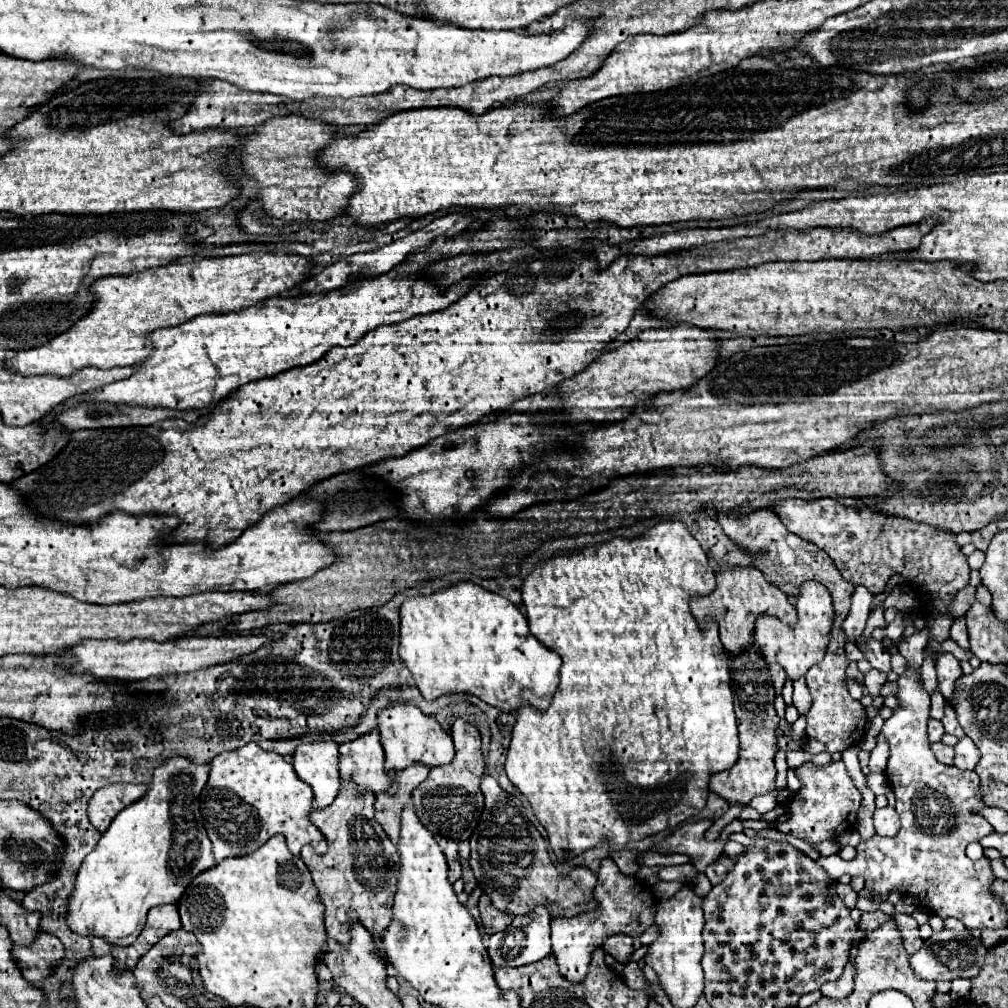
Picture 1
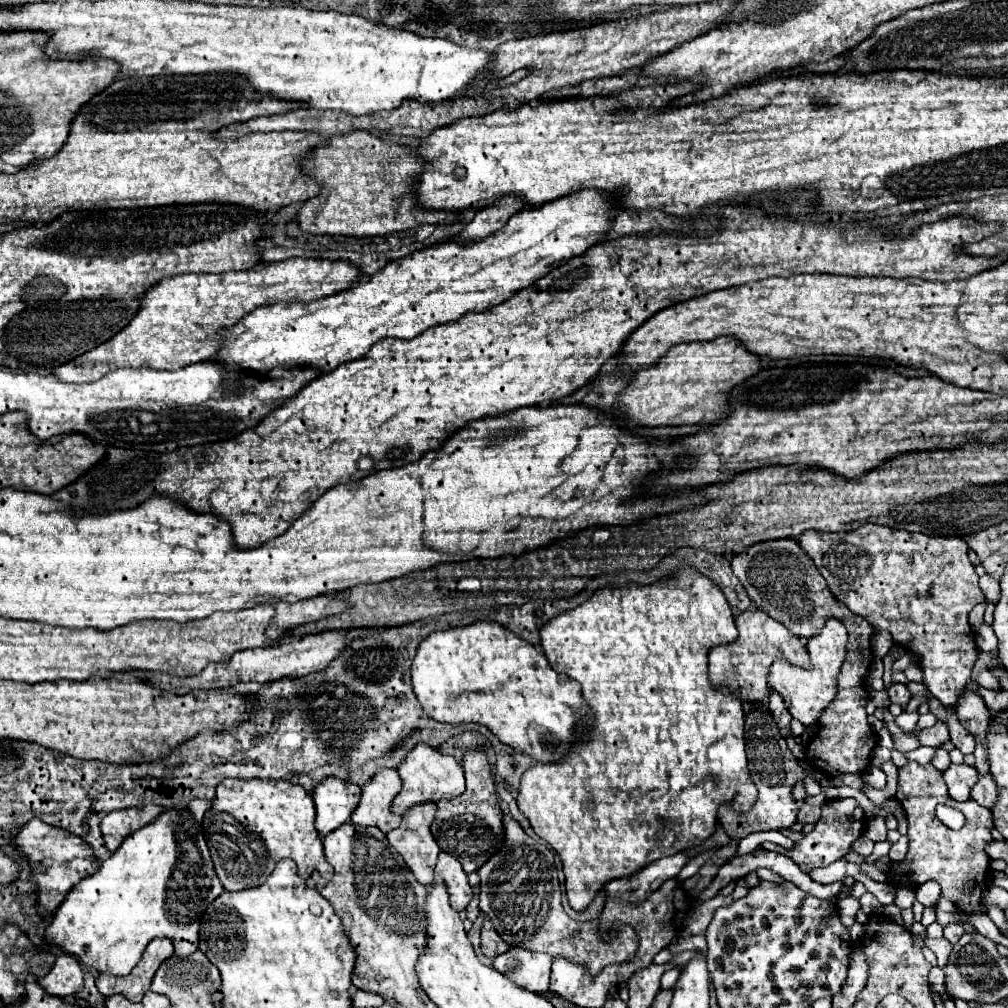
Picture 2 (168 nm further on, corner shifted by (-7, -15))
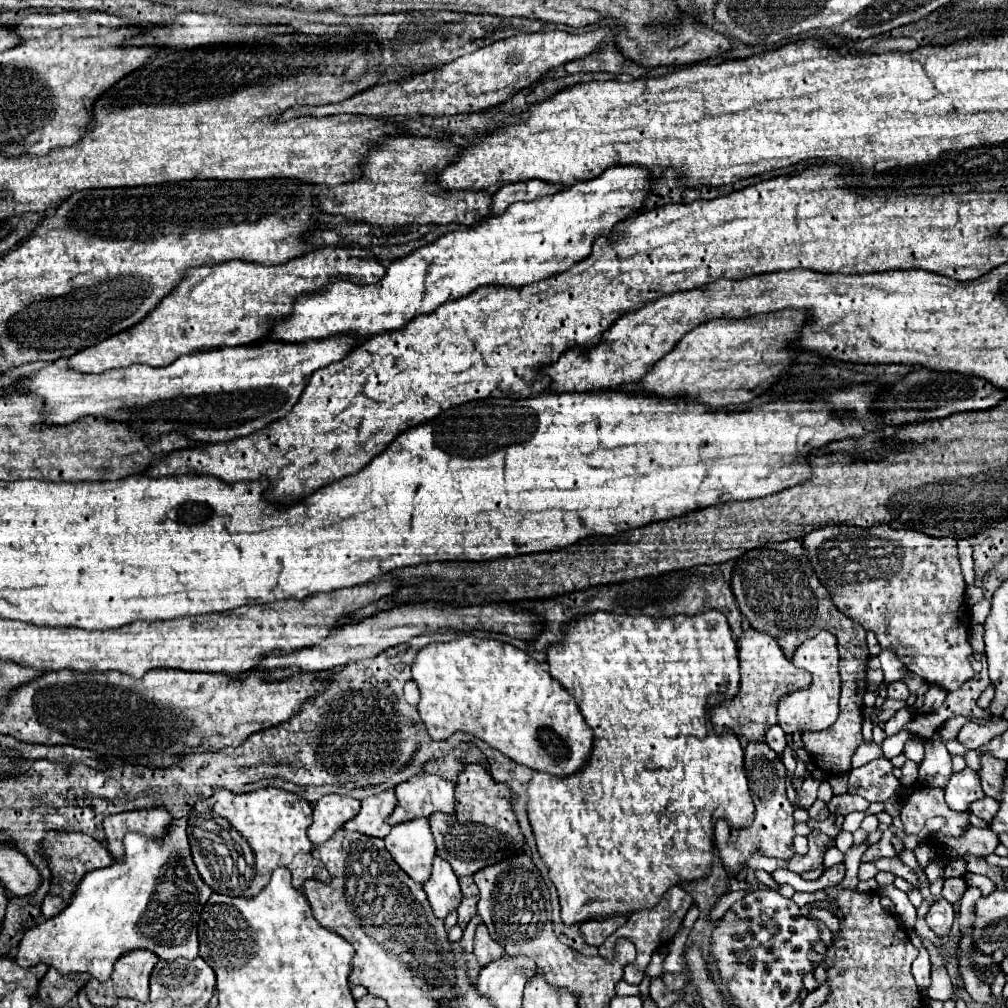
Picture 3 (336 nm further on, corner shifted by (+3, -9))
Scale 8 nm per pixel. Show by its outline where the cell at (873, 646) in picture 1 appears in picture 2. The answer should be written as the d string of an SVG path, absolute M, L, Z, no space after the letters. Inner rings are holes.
M900 682L888 686L888 696L894 704L906 704L910 700L910 692L908 692L906 684L900 684Z

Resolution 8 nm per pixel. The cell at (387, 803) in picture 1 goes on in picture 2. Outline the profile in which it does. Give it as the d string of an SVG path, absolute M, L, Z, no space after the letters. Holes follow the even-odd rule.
M416 804L410 812L406 812L402 824L386 834L388 842L402 854L406 866L422 884L432 882L434 866L440 854L440 848L430 834L434 812L436 804Z

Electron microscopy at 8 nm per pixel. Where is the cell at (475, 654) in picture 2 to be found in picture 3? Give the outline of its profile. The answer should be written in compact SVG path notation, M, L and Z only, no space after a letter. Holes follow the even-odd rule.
M460 636L446 644L430 644L416 656L412 664L412 680L420 690L420 718L434 740L448 740L454 732L468 732L516 764L554 776L572 776L580 772L592 754L594 734L584 722L576 700L536 660L512 644L478 636Z

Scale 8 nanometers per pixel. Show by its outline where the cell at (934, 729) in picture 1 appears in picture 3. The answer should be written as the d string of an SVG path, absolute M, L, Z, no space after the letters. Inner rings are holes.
M928 740L926 758L920 764L920 782L944 790L950 776L952 776L952 758L946 746L942 744L942 740Z

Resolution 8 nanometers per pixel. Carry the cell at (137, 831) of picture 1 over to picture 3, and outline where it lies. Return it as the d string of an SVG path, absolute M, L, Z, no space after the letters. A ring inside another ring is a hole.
M186 818L174 820L172 826L168 828L168 834L158 840L132 832L126 834L124 850L126 856L122 862L116 860L110 868L92 870L82 878L74 894L74 902L68 908L64 908L64 912L30 928L24 934L24 938L18 944L18 952L14 956L14 960L22 968L30 968L36 966L38 962L44 962L56 968L64 976L70 972L86 972L92 978L106 982L112 974L114 962L132 950L150 950L160 960L166 962L176 958L188 958L188 960L198 958L200 910L208 902L212 890L204 884L192 862L190 844L186 836Z

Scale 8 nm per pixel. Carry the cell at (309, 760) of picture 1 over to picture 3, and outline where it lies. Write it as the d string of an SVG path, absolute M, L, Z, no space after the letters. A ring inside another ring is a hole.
M328 794L314 806L314 822L308 828L308 838L314 846L324 844L332 834L336 834L344 822L360 812L360 802L350 796Z

